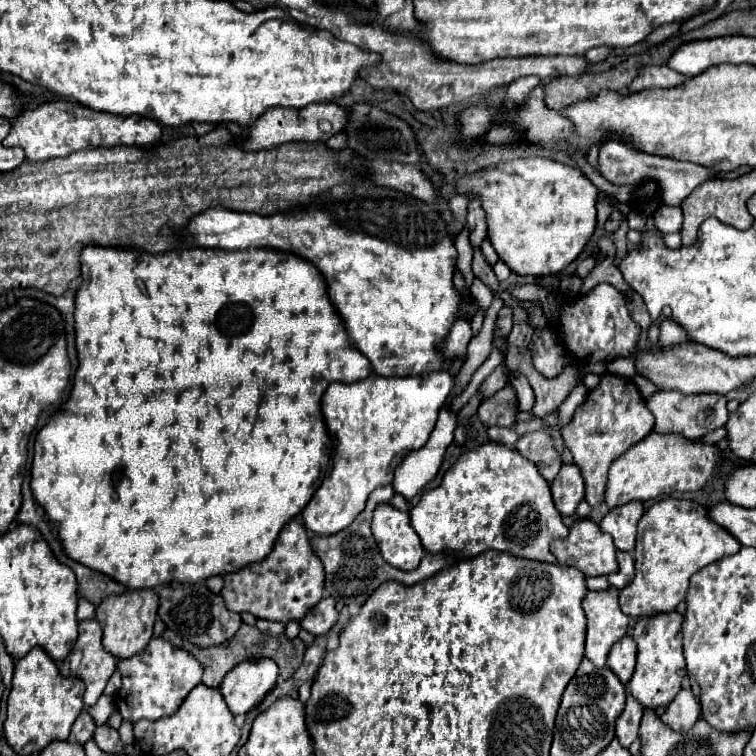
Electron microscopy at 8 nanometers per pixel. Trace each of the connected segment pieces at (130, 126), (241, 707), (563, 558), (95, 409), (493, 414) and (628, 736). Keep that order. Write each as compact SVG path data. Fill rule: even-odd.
M51 100L21 112L13 120L11 132L3 140L3 144L6 147L21 146L25 150L27 160L31 162L45 162L57 156L69 156L71 152L85 150L89 146L147 146L159 138L161 128L155 124L155 120L147 120L141 116L111 116L109 112L95 112L71 100Z
M245 660L237 664L237 668L227 672L219 690L225 696L227 708L233 716L247 714L273 690L277 676L279 670L273 660Z
M577 520L565 540L551 544L551 552L561 566L573 566L587 578L607 576L617 570L617 548L611 536L603 534L593 520Z
M89 246L83 248L79 260L83 278L75 294L75 346L79 368L73 376L67 402L47 420L35 438L31 470L33 498L43 506L49 520L59 524L63 552L71 560L109 576L129 590L155 588L169 582L195 584L263 560L271 552L281 528L307 506L329 466L333 442L321 414L323 392L331 382L353 384L371 374L369 360L349 344L341 318L327 296L321 272L295 254L265 248L181 248L165 254L147 254L139 250ZM137 280L143 280L145 292L137 286Z
M511 384L495 392L491 398L485 398L479 406L481 422L487 426L511 428L519 414L519 408L511 408L511 400L517 400L517 392Z
M627 696L627 704L623 714L617 718L617 738L623 744L623 748L629 748L631 742L639 736L639 724L641 724L643 708L637 700Z

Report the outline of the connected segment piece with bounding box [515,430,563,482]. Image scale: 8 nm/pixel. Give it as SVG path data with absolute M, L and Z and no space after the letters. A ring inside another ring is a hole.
M535 430L531 434L525 434L517 440L515 450L521 452L529 462L533 462L539 470L539 474L547 480L553 482L561 468L561 454L555 450L553 438L547 430Z

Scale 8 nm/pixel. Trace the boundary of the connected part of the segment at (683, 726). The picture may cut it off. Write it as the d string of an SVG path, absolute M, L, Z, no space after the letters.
M681 688L675 700L665 708L661 720L675 732L687 732L699 720L699 716L701 716L701 706L693 690Z

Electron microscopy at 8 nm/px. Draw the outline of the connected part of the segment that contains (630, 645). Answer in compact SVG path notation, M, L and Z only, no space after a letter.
M623 636L623 640L615 642L609 656L607 666L619 676L623 684L627 684L635 670L635 658L637 658L637 644L631 636Z

